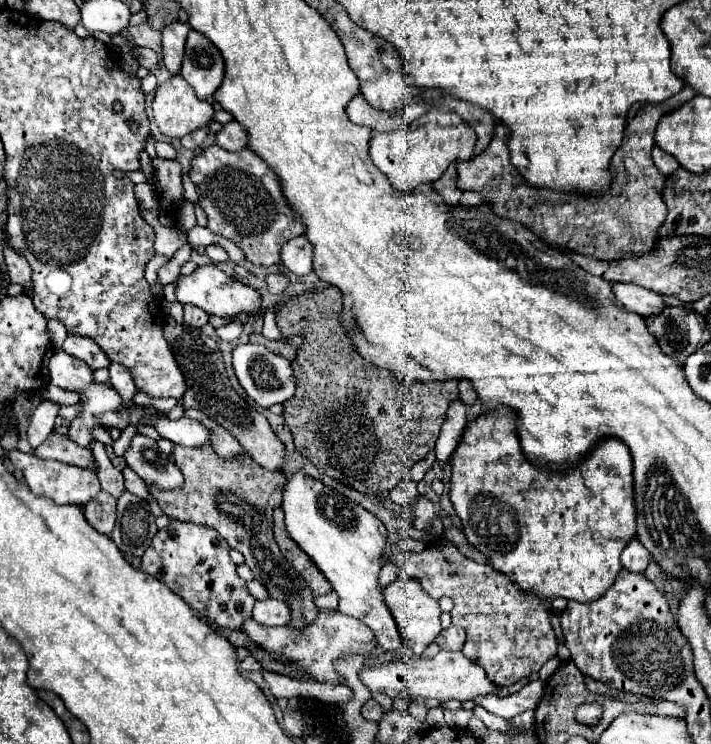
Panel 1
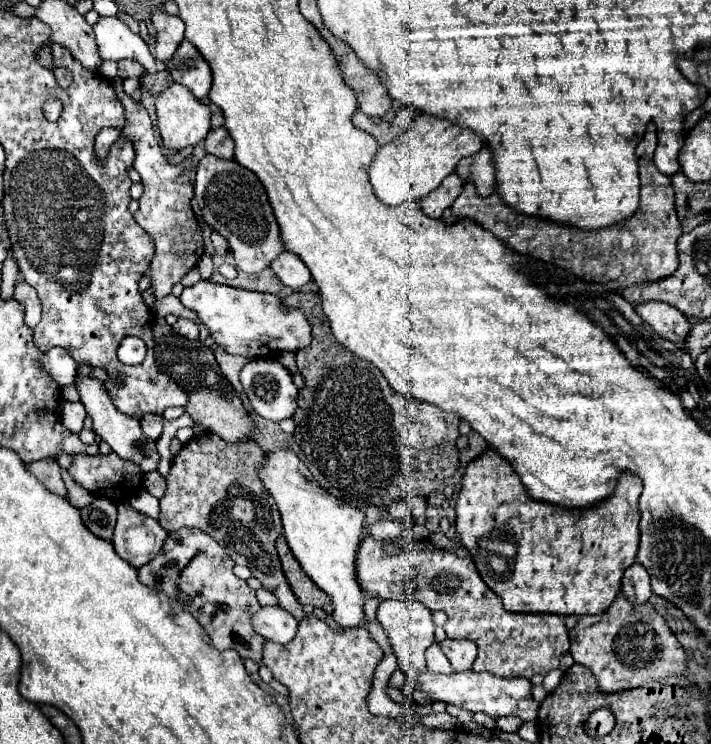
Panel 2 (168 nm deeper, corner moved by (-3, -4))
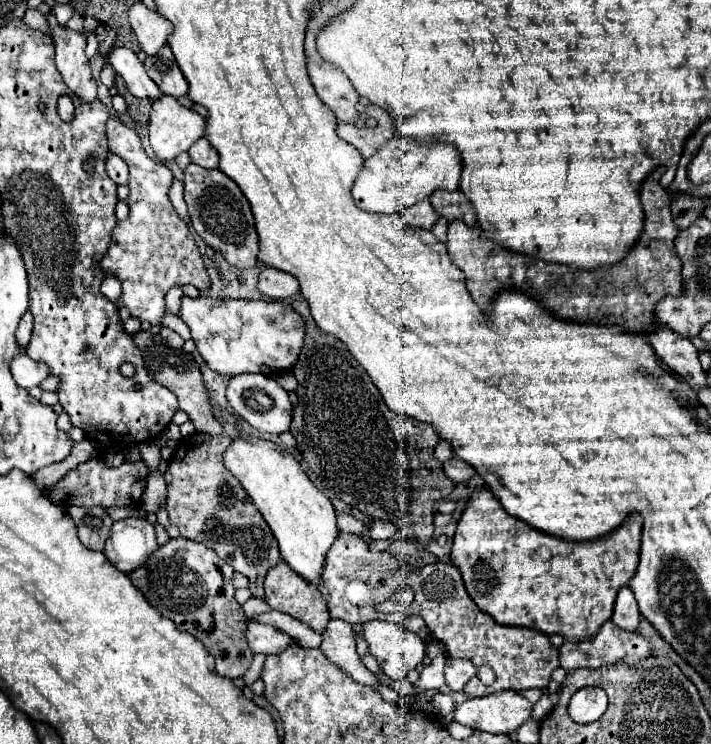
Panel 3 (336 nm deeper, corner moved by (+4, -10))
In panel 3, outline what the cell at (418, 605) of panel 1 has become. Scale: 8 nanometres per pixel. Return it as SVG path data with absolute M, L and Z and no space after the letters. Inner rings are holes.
M375 620L363 624L363 638L369 646L369 654L391 680L405 678L425 656L423 640L393 622Z

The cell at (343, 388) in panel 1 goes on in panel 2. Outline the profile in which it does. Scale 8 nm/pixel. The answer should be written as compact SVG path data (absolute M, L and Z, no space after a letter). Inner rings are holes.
M294 292L282 300L284 308L302 310L312 326L312 344L296 352L296 366L306 378L306 386L298 396L298 410L292 416L296 422L296 444L302 448L306 458L326 476L326 480L342 494L340 498L356 508L386 504L396 498L422 496L427 499L443 484L444 479L456 472L458 450L454 444L460 436L460 418L456 414L444 412L442 408L436 408L434 404L396 394L396 390L388 386L386 378L374 364L356 358L336 342L320 304L322 300L314 292Z

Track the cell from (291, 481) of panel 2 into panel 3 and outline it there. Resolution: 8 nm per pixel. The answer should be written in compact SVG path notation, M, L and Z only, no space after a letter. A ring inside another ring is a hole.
M241 434L239 438L233 438L225 450L223 464L241 482L247 496L263 514L279 544L283 560L305 580L319 586L325 554L339 534L331 500L317 490L301 464L281 444L271 440Z

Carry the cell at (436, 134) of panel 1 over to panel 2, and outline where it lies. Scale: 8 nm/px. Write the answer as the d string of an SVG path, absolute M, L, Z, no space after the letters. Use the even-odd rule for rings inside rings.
M422 114L396 139L378 148L368 172L370 182L376 196L388 206L400 206L408 200L420 200L436 190L442 180L456 170L456 164L464 156L472 156L480 148L482 140L470 128L458 128L458 124L448 124L448 120L436 120L434 116Z

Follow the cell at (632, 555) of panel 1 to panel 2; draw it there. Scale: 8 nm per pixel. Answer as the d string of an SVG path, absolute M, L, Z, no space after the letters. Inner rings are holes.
M634 562L626 572L624 572L624 578L622 578L622 592L634 600L634 602L646 602L652 594L652 588L650 588L650 576L646 572L646 568L638 562Z

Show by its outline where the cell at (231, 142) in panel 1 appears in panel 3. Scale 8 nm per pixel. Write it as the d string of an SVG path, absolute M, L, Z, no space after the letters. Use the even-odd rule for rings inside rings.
M199 138L189 148L189 158L191 158L191 162L195 162L203 168L217 168L219 166L219 156L217 156L215 148L205 138Z

